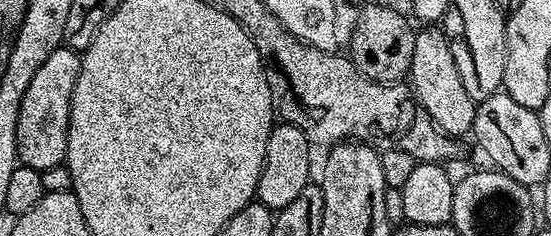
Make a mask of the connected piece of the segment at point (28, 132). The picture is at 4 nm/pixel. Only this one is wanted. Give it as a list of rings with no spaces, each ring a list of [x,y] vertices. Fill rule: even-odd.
[[[61,45],[50,53],[31,78],[17,123],[17,157],[26,167],[38,172],[63,164],[68,154],[68,118],[72,108],[72,90],[80,72],[81,56]]]

